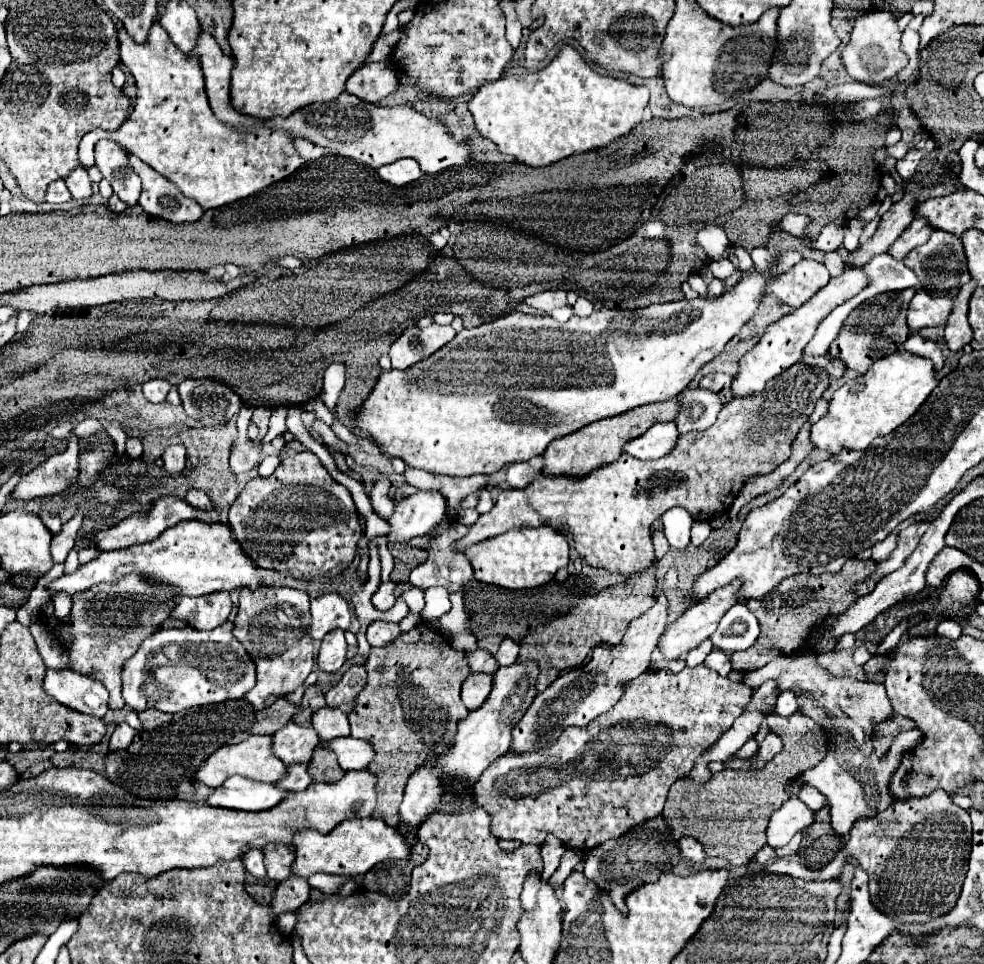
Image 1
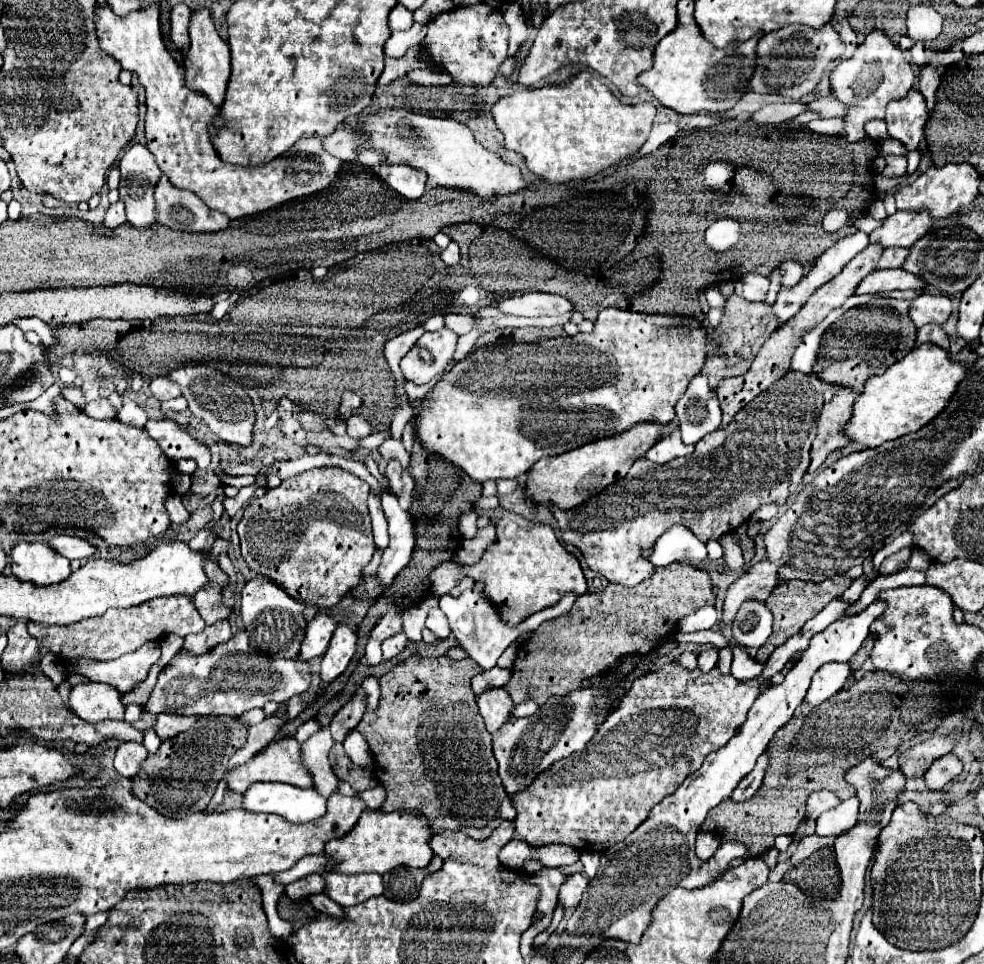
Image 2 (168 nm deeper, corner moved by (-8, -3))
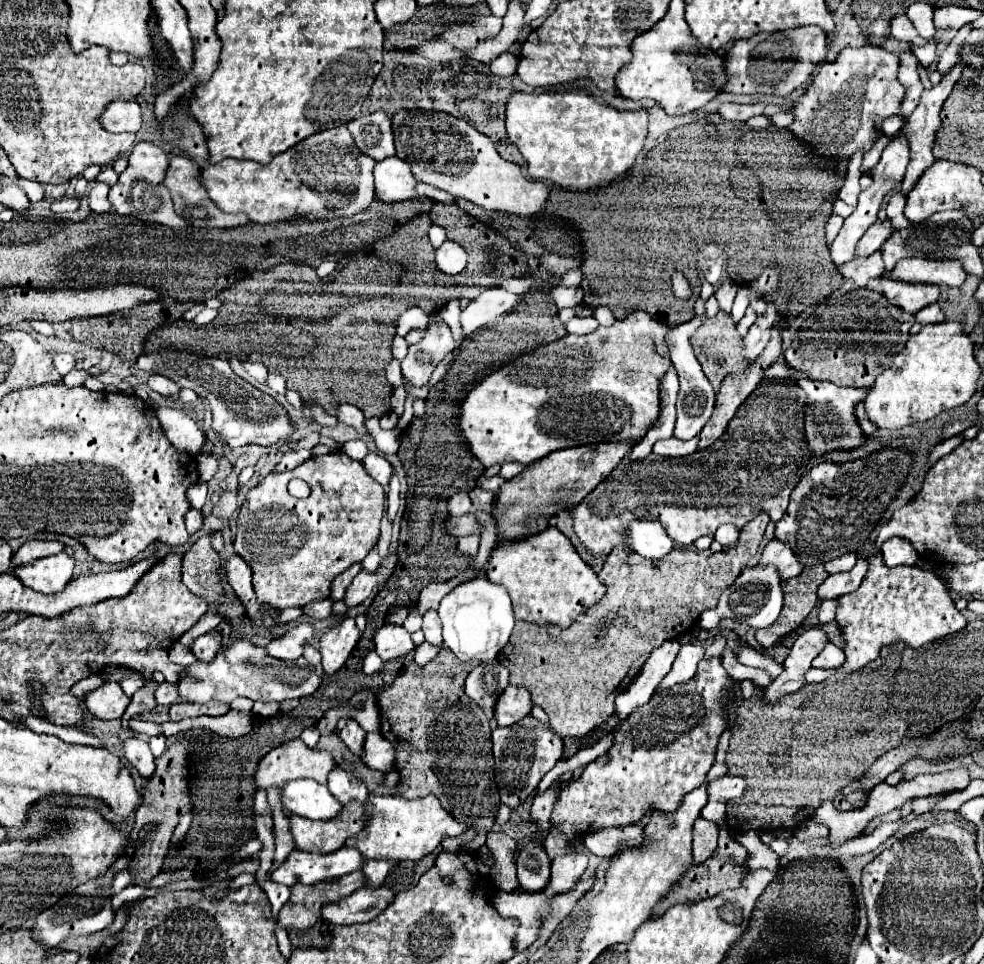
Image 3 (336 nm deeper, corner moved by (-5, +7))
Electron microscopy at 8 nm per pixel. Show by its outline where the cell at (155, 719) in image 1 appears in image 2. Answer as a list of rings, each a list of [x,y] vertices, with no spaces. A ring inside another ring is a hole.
[[[162,713],[156,719],[156,733],[160,739],[172,739],[174,735],[188,731],[194,723],[198,721],[198,717],[182,717],[182,715],[174,715],[174,713]]]

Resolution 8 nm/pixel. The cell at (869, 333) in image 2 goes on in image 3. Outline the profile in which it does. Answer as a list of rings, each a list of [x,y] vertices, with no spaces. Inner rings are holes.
[[[803,329],[793,337],[793,347],[785,361],[817,381],[831,381],[841,387],[871,387],[875,377],[891,365],[893,357],[905,347],[909,333],[871,333],[871,331],[813,331]]]

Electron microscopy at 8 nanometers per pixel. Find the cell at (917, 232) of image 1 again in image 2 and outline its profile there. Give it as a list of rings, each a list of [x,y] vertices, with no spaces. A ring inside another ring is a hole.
[[[888,247],[884,249],[876,269],[894,269],[894,267],[900,267],[908,257],[908,249],[904,247]]]

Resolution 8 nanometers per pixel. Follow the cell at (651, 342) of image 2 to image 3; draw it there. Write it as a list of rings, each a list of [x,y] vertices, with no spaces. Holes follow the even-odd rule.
[[[629,309],[625,319],[615,319],[609,327],[599,325],[589,335],[565,335],[493,369],[461,401],[459,427],[471,453],[483,467],[507,461],[529,465],[557,449],[597,441],[639,441],[659,417],[659,385],[673,365],[665,341],[669,331],[669,323],[653,319],[641,309]]]

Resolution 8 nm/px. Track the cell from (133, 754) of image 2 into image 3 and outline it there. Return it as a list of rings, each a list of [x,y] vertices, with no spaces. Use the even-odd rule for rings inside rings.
[[[127,737],[123,739],[123,751],[125,751],[125,761],[133,765],[141,773],[141,777],[151,777],[151,773],[155,771],[155,763],[153,763],[155,757],[147,741],[139,737]]]

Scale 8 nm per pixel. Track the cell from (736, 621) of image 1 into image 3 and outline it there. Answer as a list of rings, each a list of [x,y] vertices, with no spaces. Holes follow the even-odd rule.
[[[755,565],[755,567],[747,567],[737,579],[735,583],[723,591],[719,605],[731,605],[731,613],[729,617],[739,621],[739,623],[747,623],[753,629],[765,629],[771,623],[775,623],[775,619],[781,613],[783,607],[783,593],[781,593],[781,579],[775,573],[775,567],[767,565]]]

